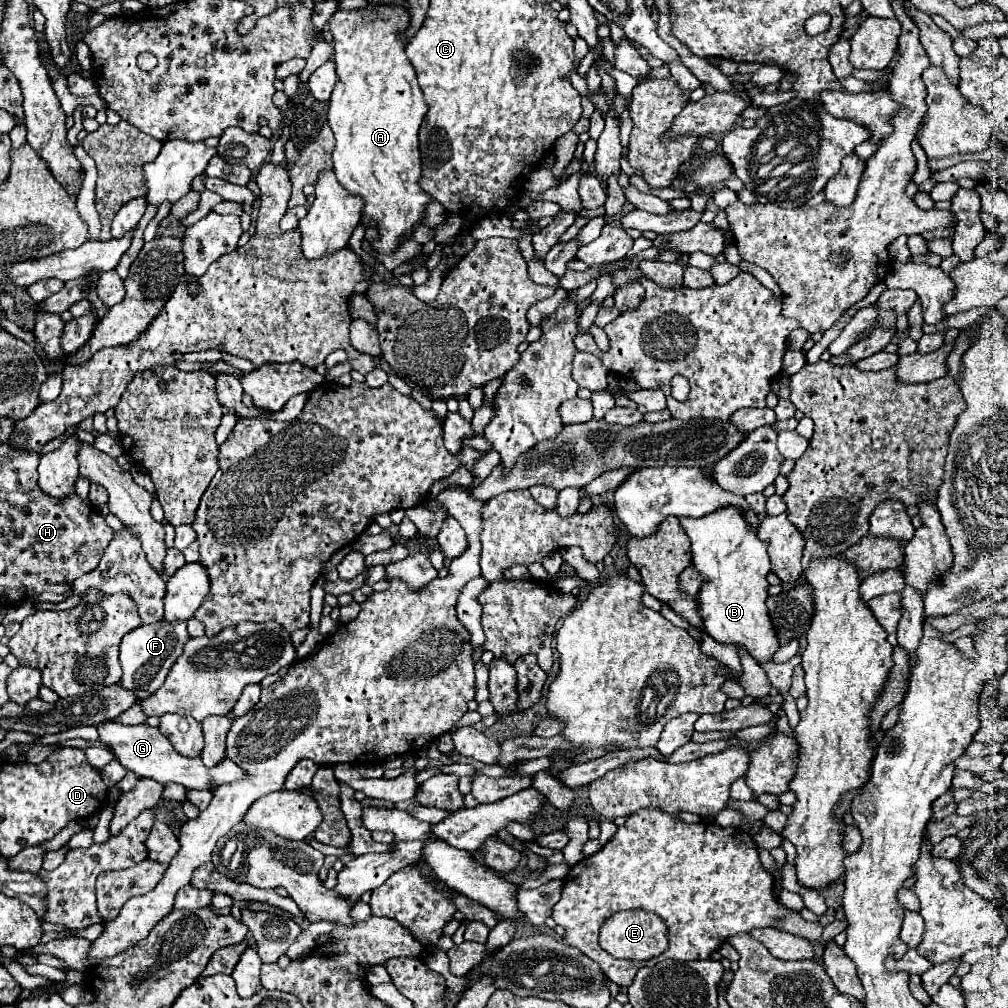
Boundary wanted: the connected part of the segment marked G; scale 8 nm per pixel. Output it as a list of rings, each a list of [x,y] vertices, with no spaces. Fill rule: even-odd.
[[[103,722],[97,726],[99,730],[99,742],[103,746],[109,748],[109,752],[113,754],[113,758],[127,770],[131,770],[137,778],[151,778],[157,780],[161,784],[167,782],[175,782],[185,786],[187,790],[209,790],[211,780],[221,786],[233,780],[239,780],[245,776],[245,772],[233,764],[231,760],[221,760],[219,766],[215,768],[207,768],[203,766],[201,758],[185,758],[181,756],[177,750],[173,750],[173,746],[169,744],[169,740],[161,734],[159,728],[151,728],[147,724],[139,724],[139,726],[127,726],[121,722]]]

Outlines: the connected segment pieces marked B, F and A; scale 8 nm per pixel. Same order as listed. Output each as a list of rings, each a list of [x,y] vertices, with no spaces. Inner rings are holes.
[[[721,508],[703,518],[683,518],[681,526],[691,540],[693,568],[709,578],[697,594],[705,632],[721,644],[745,648],[757,664],[769,662],[781,644],[773,632],[765,606],[769,596],[769,582],[765,576],[771,572],[765,542],[745,524],[745,518],[737,508]]]
[[[165,620],[157,622],[157,624],[143,624],[135,630],[131,630],[123,642],[121,642],[121,666],[123,666],[123,678],[121,678],[121,686],[125,690],[135,692],[137,700],[145,700],[147,696],[151,696],[155,690],[159,690],[165,682],[167,672],[171,670],[171,666],[175,664],[175,660],[179,658],[179,654],[183,652],[185,642],[189,640],[187,634],[187,624],[183,622],[175,622],[175,624],[167,624]]]
[[[367,4],[363,10],[339,10],[329,20],[329,26],[335,38],[335,64],[339,76],[327,114],[337,140],[333,150],[333,170],[343,188],[365,200],[363,220],[375,220],[379,230],[379,240],[373,242],[373,248],[389,254],[413,232],[413,226],[421,224],[425,204],[431,200],[417,182],[421,176],[417,132],[425,118],[427,104],[417,84],[415,70],[405,56],[407,42],[401,40],[401,34],[409,28],[409,14],[401,6]]]

